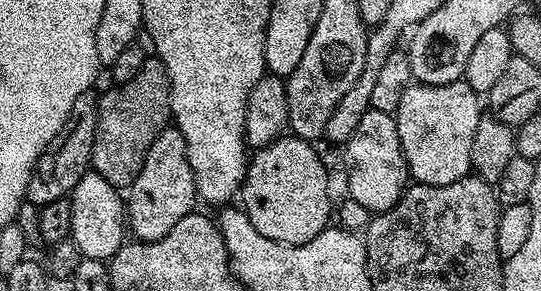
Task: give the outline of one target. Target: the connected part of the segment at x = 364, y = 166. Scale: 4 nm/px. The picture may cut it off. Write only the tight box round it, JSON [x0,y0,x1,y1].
[345,110,409,215]

